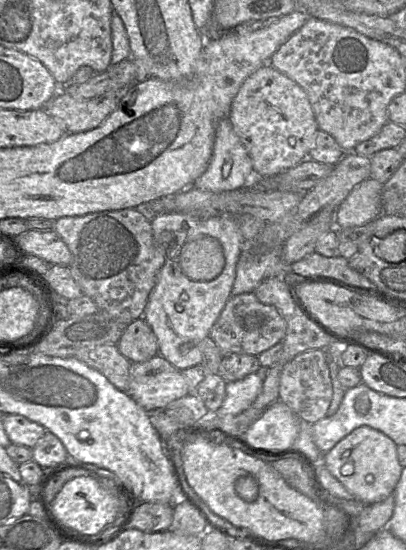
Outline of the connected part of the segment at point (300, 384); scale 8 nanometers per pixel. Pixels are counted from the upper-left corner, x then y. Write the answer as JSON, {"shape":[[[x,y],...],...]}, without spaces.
{"shape":[[[308,350],[295,356],[280,375],[279,399],[300,420],[313,424],[324,418],[332,400],[332,383],[324,350]]]}

